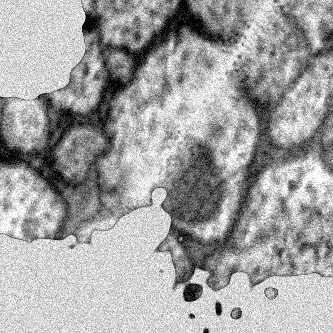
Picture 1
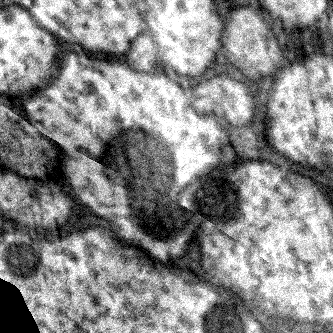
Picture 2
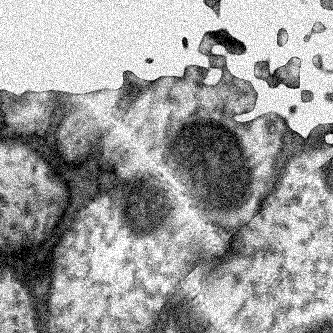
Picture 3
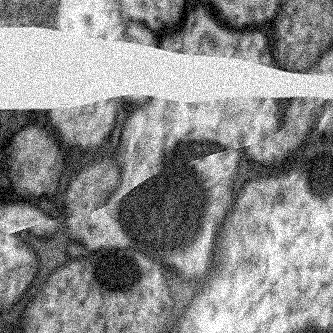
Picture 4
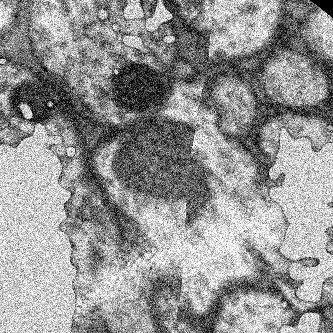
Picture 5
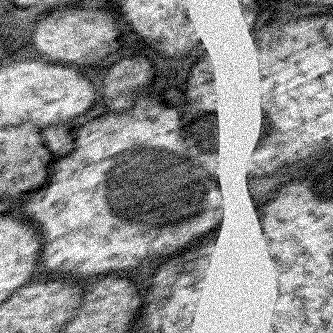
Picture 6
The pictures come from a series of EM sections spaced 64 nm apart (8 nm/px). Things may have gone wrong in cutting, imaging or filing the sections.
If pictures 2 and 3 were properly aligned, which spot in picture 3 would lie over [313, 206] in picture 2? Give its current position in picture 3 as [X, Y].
[66, 271]

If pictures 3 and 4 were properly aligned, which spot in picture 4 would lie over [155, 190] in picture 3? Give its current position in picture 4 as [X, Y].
[123, 258]

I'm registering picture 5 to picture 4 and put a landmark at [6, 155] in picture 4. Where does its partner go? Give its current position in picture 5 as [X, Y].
[317, 62]

